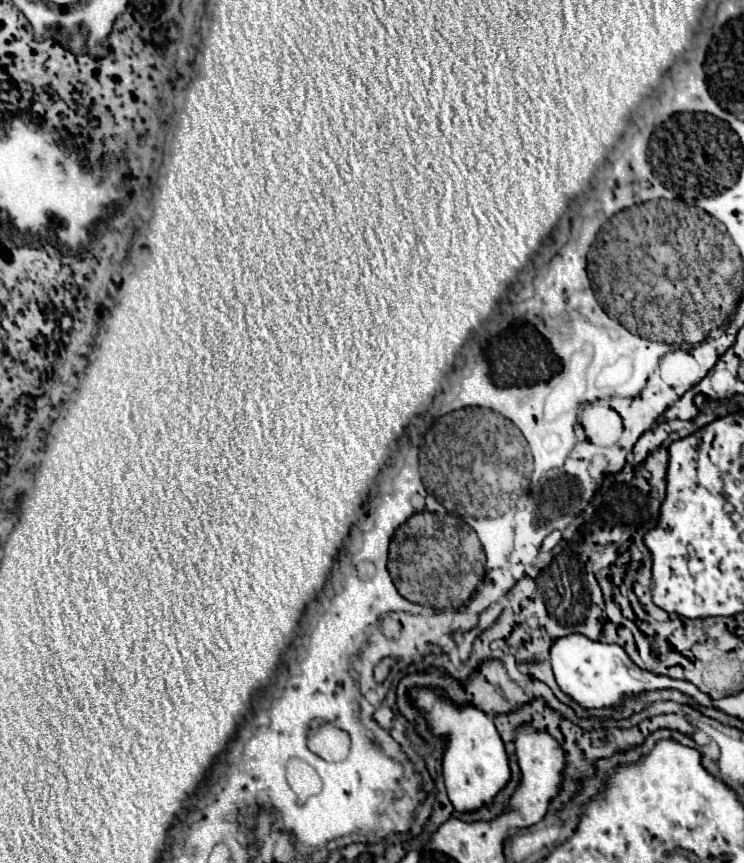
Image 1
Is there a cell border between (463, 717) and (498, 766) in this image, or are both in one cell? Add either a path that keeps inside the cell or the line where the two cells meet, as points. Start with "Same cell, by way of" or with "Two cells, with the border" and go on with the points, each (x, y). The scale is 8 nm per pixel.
Same cell, by way of (480, 745), (487, 764)

